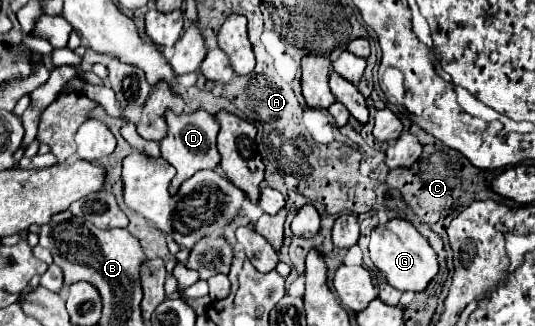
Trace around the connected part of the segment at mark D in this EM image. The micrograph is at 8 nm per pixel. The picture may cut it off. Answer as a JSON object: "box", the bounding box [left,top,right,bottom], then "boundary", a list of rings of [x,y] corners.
{"box":[159,108,219,192],"boundary":[[[203,108],[189,114],[175,114],[167,110],[167,134],[163,136],[163,140],[159,140],[159,146],[161,146],[161,158],[167,160],[177,170],[177,176],[171,182],[171,192],[175,192],[179,184],[189,176],[193,176],[197,170],[215,168],[219,164],[219,152],[215,146],[217,132],[219,132],[219,124]]]}

